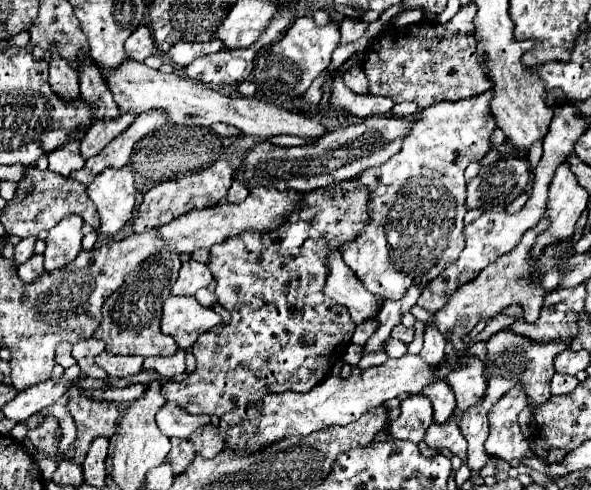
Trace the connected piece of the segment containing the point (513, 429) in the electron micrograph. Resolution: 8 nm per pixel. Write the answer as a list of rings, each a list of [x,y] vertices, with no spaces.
[[[522,384],[514,386],[500,402],[496,402],[488,412],[490,436],[486,440],[486,452],[492,456],[504,456],[502,460],[532,457],[535,452],[528,446],[529,441],[522,436],[520,442],[520,426],[518,414],[526,406],[526,394]]]

